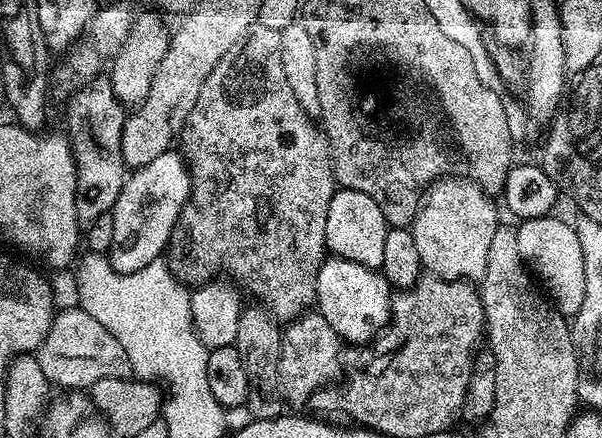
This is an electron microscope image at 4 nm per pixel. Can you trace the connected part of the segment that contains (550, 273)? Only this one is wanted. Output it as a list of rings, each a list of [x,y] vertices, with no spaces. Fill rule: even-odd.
[[[555,217],[522,219],[515,232],[517,248],[524,262],[534,271],[545,290],[547,285],[546,293],[555,309],[564,316],[574,316],[581,308],[581,300],[585,296],[583,249],[579,243],[579,237],[575,235],[572,223],[562,222]]]

